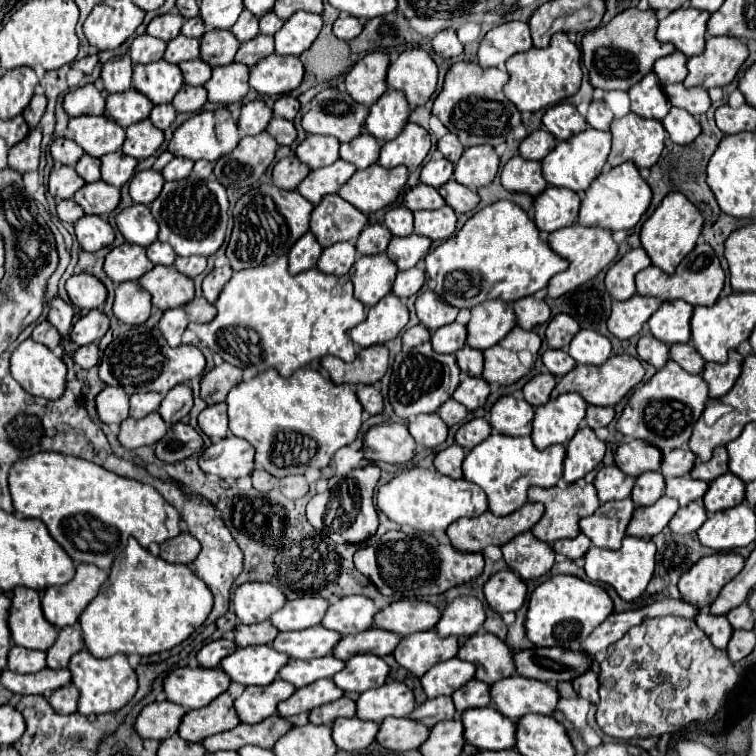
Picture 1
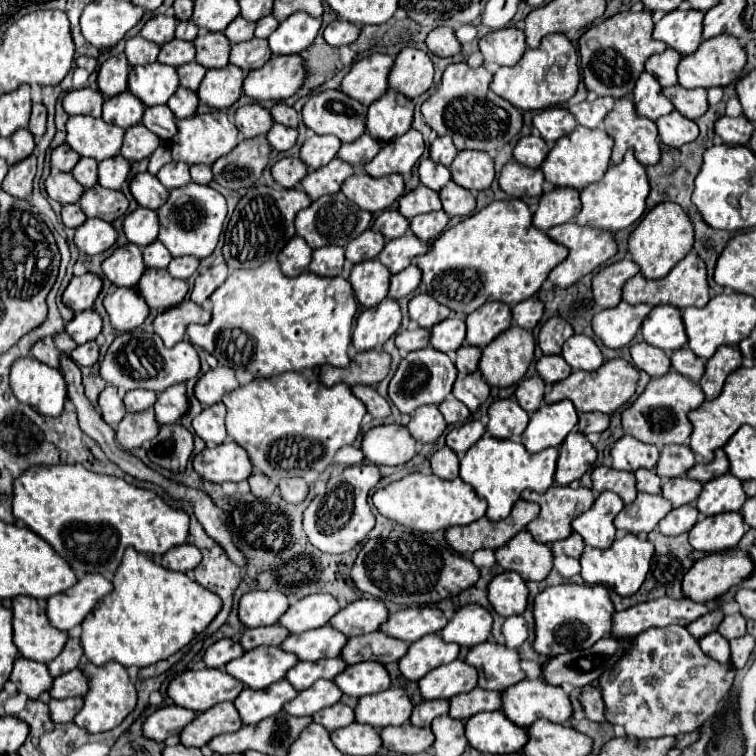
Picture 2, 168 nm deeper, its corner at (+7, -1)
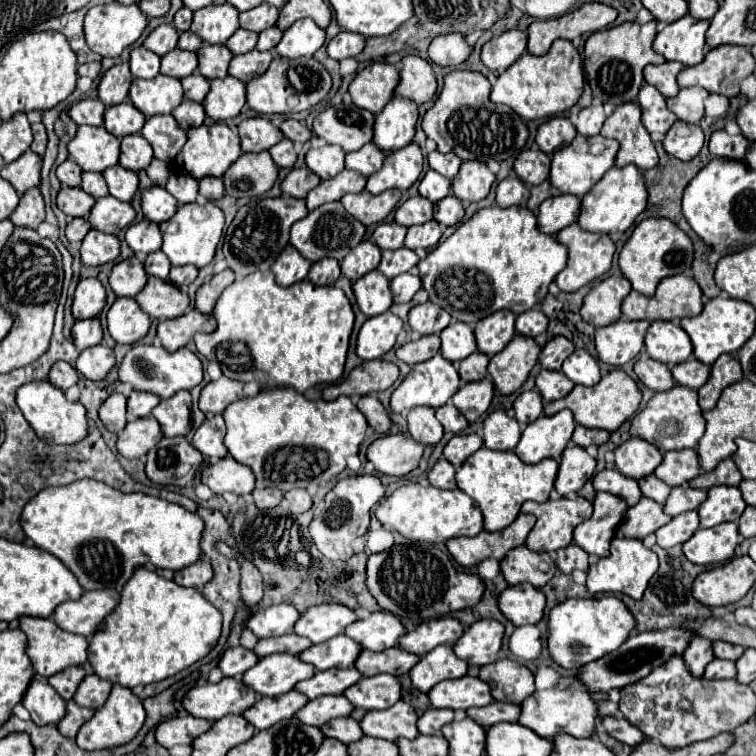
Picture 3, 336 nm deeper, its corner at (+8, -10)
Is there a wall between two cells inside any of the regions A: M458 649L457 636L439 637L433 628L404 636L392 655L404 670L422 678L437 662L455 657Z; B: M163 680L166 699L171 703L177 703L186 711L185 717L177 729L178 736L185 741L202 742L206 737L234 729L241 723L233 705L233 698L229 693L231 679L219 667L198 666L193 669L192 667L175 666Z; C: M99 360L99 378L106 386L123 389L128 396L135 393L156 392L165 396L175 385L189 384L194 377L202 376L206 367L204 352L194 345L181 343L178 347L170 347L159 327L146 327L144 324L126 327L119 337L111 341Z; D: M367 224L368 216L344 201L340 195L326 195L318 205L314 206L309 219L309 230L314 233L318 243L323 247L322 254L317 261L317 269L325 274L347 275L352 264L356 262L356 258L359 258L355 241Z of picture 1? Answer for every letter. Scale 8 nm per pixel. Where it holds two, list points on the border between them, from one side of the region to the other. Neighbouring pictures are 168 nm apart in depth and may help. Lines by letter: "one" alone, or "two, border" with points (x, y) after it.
A: one
B: two, border (228, 690), (226, 689), (221, 692), (205, 705), (191, 708), (186, 712)
C: one
D: two, border (354, 244), (349, 241), (338, 241), (323, 248)

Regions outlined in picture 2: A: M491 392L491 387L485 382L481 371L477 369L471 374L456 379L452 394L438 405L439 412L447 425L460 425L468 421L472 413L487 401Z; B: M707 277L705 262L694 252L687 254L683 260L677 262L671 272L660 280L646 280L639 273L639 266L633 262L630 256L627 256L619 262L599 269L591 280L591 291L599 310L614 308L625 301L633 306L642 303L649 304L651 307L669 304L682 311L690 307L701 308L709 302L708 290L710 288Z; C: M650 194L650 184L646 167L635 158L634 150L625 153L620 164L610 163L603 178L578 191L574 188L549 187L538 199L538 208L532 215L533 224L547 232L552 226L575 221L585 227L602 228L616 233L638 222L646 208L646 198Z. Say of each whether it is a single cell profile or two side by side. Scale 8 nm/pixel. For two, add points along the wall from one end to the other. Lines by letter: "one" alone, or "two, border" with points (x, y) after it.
A: two, border (452, 395), (462, 403), (471, 413)
B: two, border (638, 273), (635, 273), (622, 286), (622, 300)
C: two, border (580, 191), (579, 200), (581, 206), (573, 218), (574, 220)

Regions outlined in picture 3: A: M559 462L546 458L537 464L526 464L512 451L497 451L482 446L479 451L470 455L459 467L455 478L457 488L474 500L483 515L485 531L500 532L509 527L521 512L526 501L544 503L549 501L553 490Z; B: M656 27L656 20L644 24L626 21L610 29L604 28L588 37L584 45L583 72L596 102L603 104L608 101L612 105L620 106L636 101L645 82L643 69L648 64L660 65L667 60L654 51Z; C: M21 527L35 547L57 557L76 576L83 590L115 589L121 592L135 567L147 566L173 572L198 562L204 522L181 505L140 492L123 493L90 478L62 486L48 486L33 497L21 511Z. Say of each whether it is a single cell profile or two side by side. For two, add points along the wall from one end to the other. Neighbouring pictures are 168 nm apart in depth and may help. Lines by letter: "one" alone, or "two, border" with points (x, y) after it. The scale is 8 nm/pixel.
A: one
B: one
C: one

